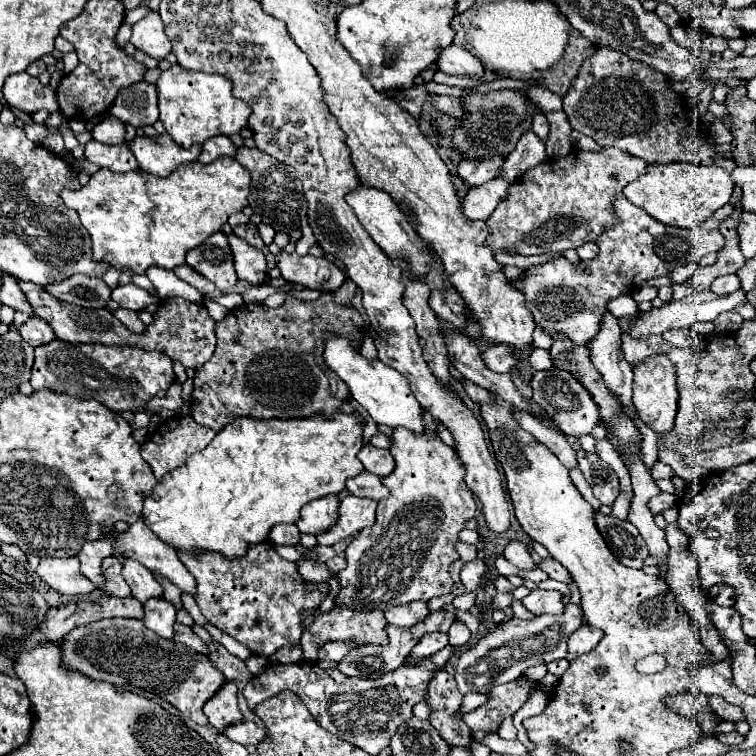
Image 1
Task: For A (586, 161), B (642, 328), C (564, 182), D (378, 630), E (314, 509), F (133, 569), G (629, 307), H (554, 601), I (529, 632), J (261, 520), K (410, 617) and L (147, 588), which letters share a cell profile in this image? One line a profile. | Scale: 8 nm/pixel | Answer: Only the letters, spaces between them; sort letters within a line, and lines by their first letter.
A C
B
D
E
F L
G
H
I
J
K

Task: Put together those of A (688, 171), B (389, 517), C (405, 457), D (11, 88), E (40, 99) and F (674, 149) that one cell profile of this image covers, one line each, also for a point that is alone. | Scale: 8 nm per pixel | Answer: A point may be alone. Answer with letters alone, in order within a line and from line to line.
A
B C
D E
F

